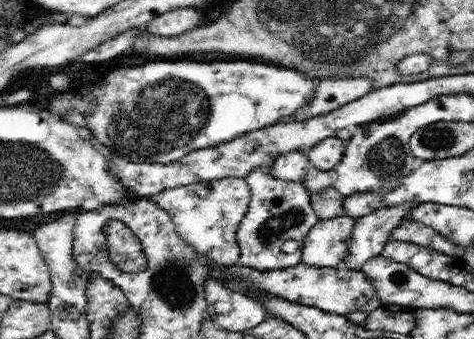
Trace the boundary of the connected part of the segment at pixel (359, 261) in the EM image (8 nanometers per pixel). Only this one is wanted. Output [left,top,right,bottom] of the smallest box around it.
[346,197,423,270]

